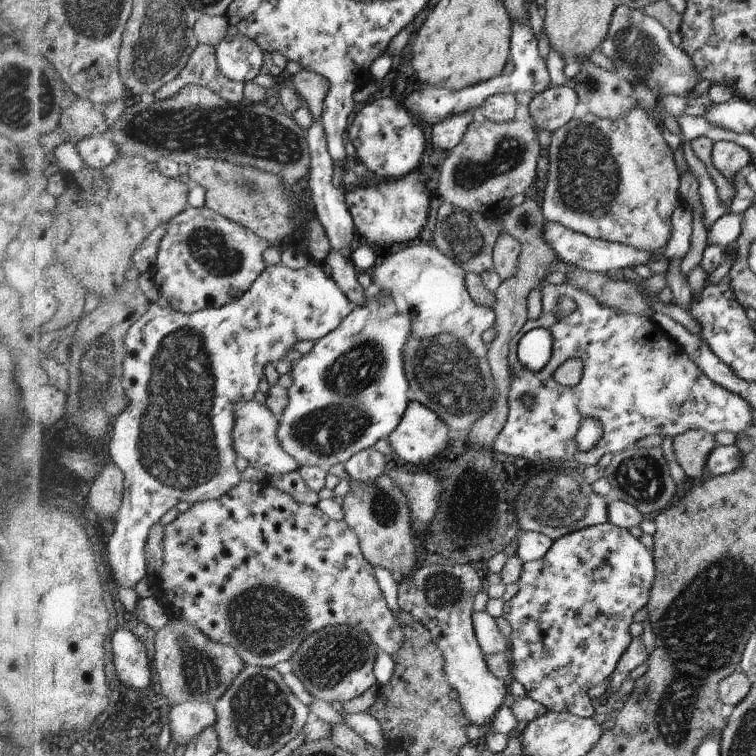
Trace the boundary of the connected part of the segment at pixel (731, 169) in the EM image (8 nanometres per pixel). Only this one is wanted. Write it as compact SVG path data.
M715 141L711 154L716 170L731 182L732 178L751 162L748 150L734 141Z

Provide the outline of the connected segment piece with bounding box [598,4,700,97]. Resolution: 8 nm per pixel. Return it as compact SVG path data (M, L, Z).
M617 5L613 22L605 42L598 50L602 51L614 64L614 71L632 85L636 82L650 88L654 94L685 94L689 97L692 87L700 81L700 76L690 60L690 56L670 40L670 32L665 25L648 16L643 10L633 9L626 5Z

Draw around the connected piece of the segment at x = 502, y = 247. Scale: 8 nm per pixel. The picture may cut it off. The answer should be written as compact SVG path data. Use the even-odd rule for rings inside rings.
M503 230L495 242L492 256L494 259L492 270L498 274L500 280L508 280L516 274L520 253L521 242Z

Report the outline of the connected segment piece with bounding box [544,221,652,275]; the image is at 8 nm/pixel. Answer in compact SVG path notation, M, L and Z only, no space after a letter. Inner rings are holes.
M546 222L544 226L544 240L558 254L558 258L561 261L585 271L612 275L615 272L624 270L624 268L634 269L636 266L647 265L652 260L651 252L644 252L641 249L632 248L630 245L595 239L566 228L566 226L562 226L558 222Z

